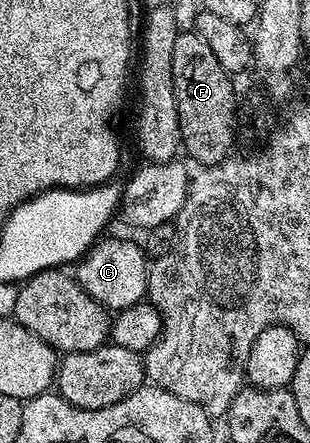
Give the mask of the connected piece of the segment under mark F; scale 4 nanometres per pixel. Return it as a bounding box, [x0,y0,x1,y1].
[172,29,239,165]

